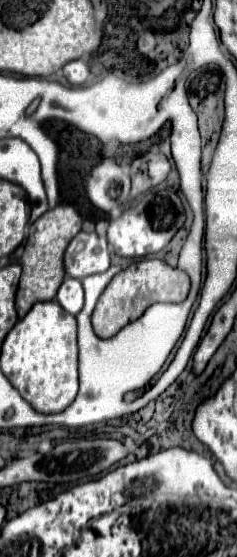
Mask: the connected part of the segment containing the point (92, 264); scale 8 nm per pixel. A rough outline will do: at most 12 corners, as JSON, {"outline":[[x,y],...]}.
{"outline":[[79,232],[65,268],[77,280],[109,268],[107,238]]}

